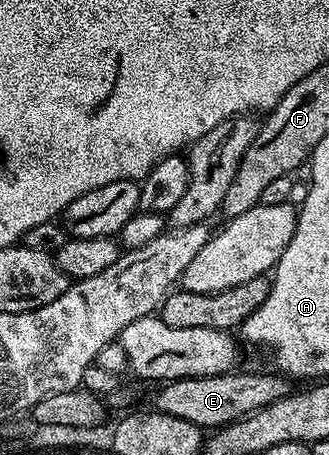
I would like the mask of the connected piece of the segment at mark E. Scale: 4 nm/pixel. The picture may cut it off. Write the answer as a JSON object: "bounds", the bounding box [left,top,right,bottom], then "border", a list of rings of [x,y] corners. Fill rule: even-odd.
{"bounds":[179,370,288,430],"border":[[[237,370],[227,375],[204,376],[199,379],[179,379],[185,384],[185,416],[184,421],[203,430],[216,430],[233,424],[265,405],[288,395],[288,381],[281,375],[259,374],[257,372],[241,372]],[[209,428],[209,429],[208,429]]]}

